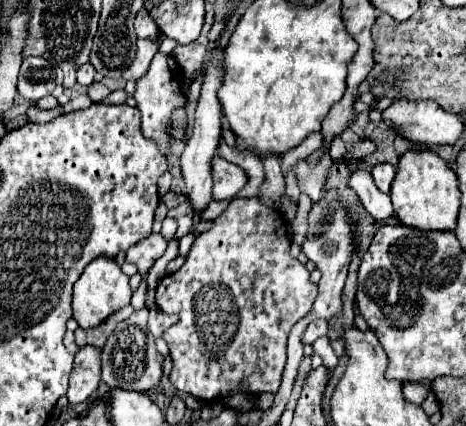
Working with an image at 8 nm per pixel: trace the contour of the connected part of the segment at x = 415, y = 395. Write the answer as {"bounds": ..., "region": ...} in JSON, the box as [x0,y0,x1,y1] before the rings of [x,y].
{"bounds":[404,383,430,405],"region":[[[406,383],[404,385],[404,397],[410,403],[422,405],[422,401],[428,397],[428,393],[430,393],[430,387],[426,387],[426,385],[420,385],[420,383]]]}

